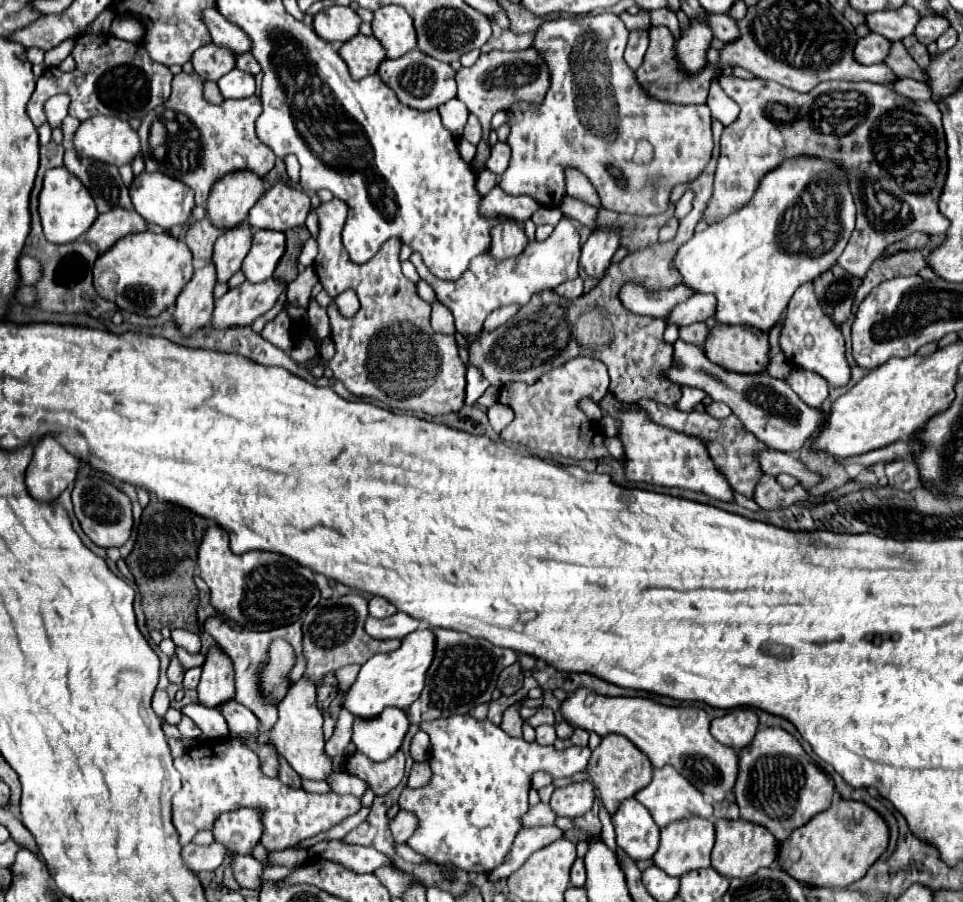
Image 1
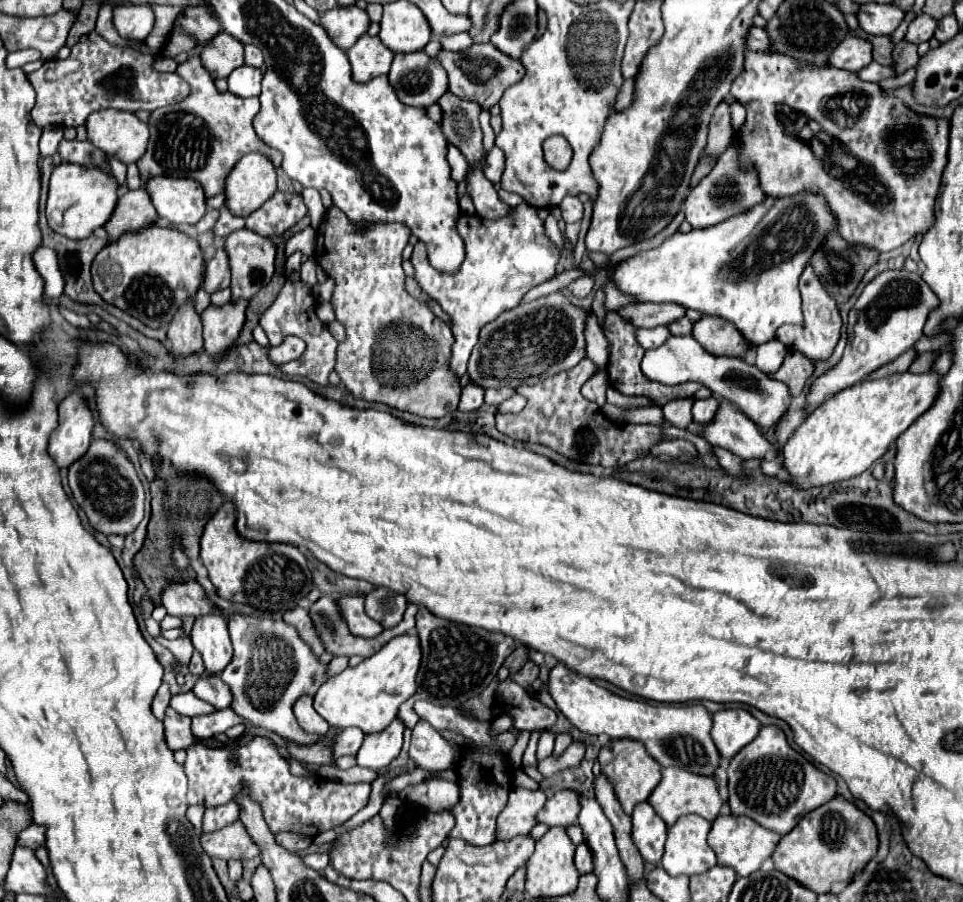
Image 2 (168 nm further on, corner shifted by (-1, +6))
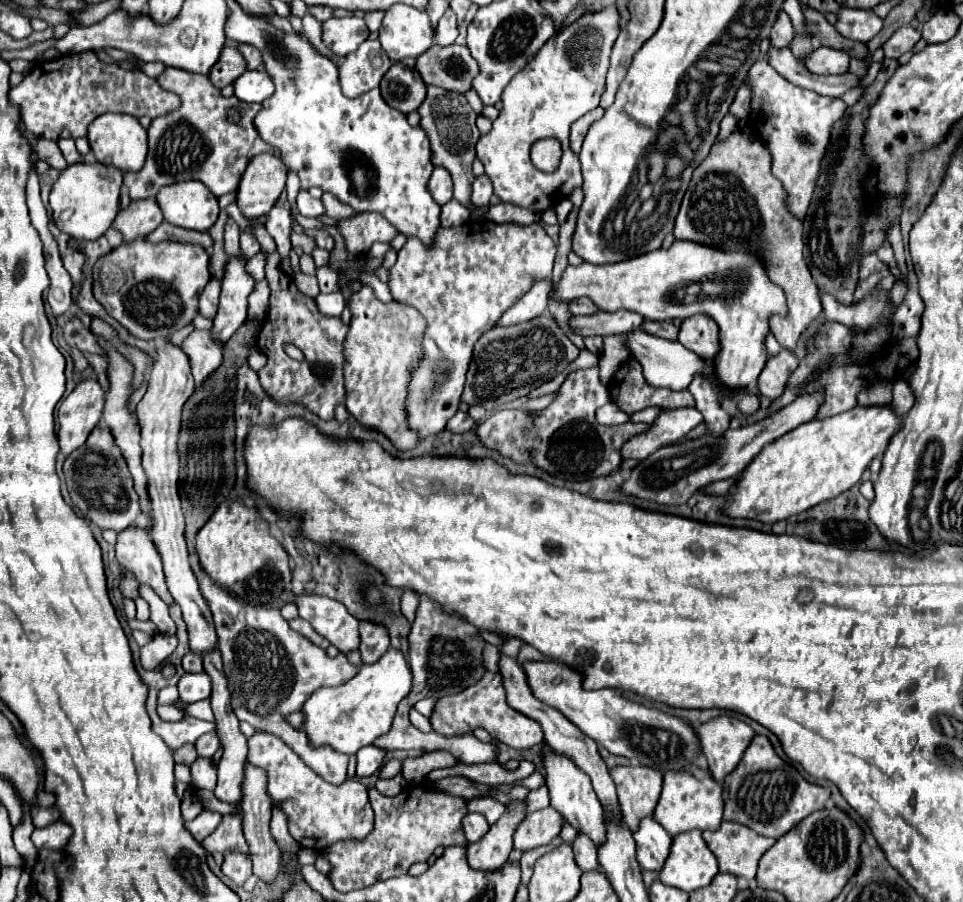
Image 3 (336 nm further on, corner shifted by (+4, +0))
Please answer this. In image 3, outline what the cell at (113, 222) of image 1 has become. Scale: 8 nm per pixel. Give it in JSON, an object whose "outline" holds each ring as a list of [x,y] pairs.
{"outline":[[[154,197],[132,201],[128,209],[120,209],[114,219],[114,227],[124,235],[124,241],[146,237],[164,221]]]}

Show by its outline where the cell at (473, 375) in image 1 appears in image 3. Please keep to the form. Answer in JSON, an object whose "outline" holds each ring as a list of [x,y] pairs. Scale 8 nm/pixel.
{"outline":[[[458,411],[450,421],[448,421],[448,425],[446,425],[446,429],[450,431],[450,433],[466,433],[466,431],[470,431],[474,427],[474,419],[468,415],[468,413],[462,413],[462,411]]]}

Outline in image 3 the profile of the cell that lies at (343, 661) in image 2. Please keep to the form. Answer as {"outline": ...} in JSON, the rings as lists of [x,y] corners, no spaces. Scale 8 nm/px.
{"outline":[[[296,595],[294,605],[298,607],[298,615],[338,647],[340,653],[358,649],[358,621],[340,601],[322,595]]]}

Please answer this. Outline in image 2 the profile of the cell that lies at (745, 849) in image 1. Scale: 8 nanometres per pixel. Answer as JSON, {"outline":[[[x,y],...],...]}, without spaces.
{"outline":[[[719,815],[709,831],[709,847],[713,847],[717,855],[717,863],[725,867],[733,867],[739,877],[747,877],[755,873],[763,865],[763,861],[773,855],[779,839],[781,839],[779,833],[761,827],[757,821],[749,817],[737,817],[737,815],[729,815],[729,817]]]}

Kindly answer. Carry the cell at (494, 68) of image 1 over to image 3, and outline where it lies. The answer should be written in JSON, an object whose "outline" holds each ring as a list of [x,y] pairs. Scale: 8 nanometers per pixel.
{"outline":[[[456,43],[450,47],[432,45],[416,59],[414,67],[426,85],[456,89],[460,93],[466,93],[478,75],[478,65],[468,49]]]}

